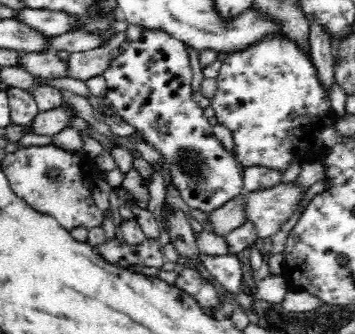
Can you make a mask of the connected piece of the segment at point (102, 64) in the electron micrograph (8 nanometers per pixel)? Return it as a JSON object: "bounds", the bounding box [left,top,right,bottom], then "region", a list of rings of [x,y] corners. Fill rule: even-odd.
{"bounds":[64,30,126,81],"region":[[[125,30],[116,31],[116,34],[113,34],[100,47],[70,53],[64,75],[69,79],[79,79],[79,81],[87,81],[96,75],[102,75],[103,71],[110,66],[110,61],[117,55],[119,46],[126,38]]]}

